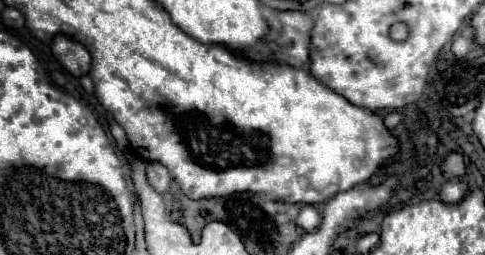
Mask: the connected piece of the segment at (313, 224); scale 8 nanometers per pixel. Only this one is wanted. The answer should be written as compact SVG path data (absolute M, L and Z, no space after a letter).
M304 205L300 215L298 215L298 225L304 229L304 231L314 231L318 225L320 225L320 215L318 211L312 207L312 205Z

